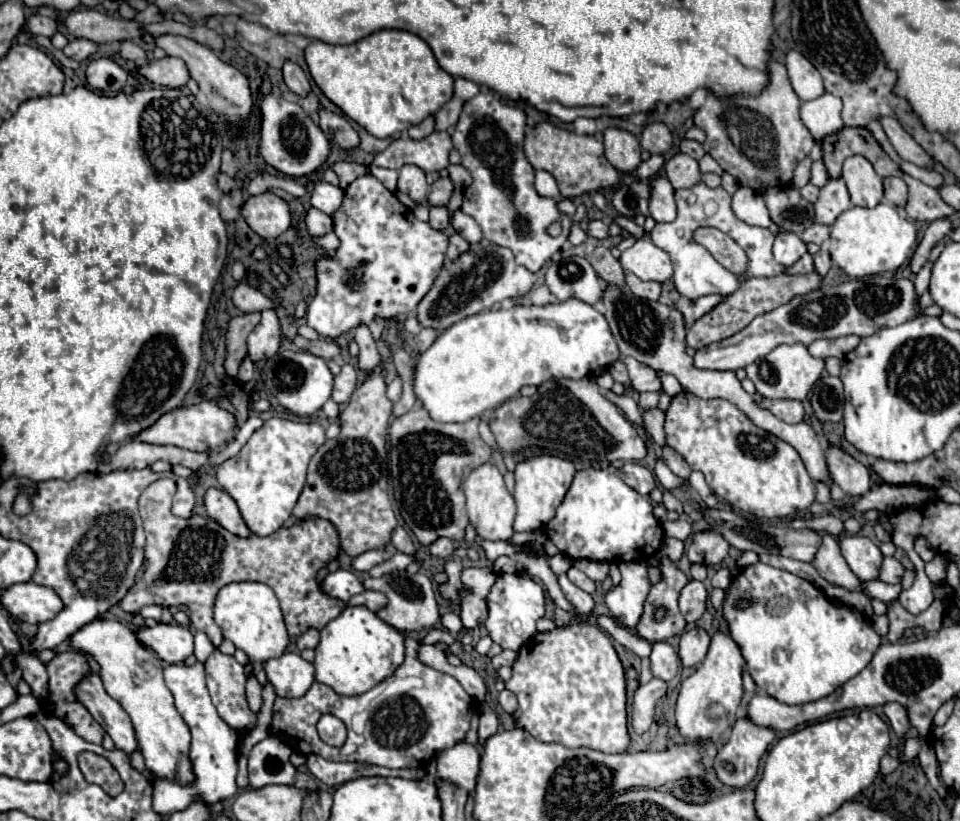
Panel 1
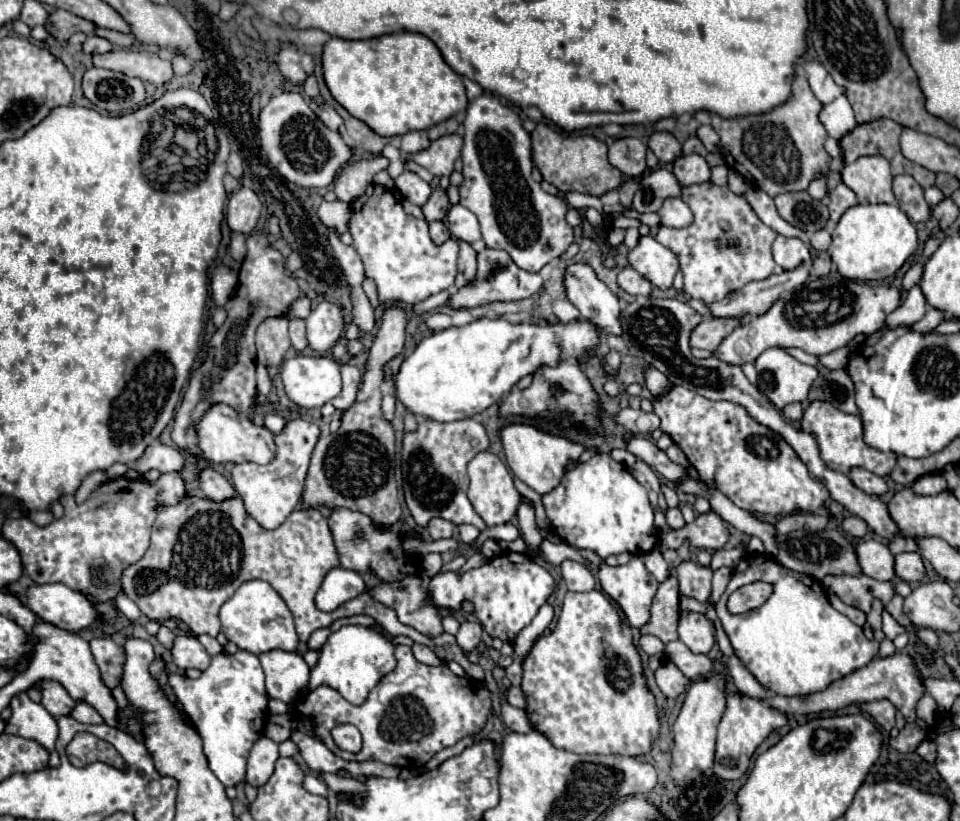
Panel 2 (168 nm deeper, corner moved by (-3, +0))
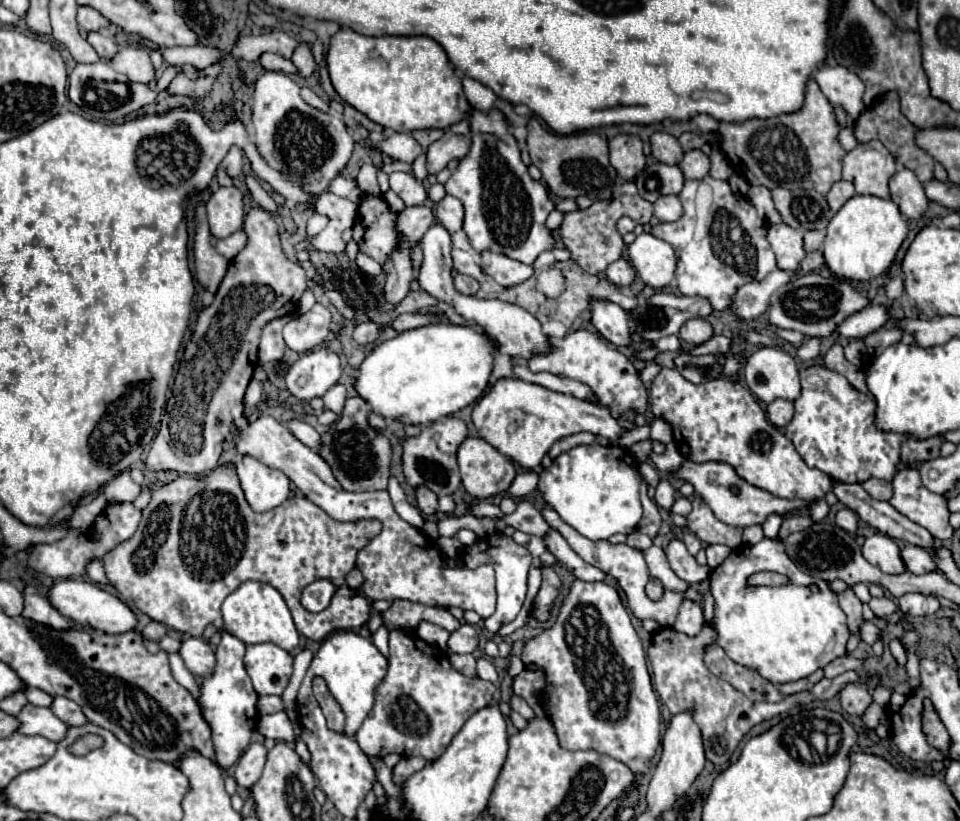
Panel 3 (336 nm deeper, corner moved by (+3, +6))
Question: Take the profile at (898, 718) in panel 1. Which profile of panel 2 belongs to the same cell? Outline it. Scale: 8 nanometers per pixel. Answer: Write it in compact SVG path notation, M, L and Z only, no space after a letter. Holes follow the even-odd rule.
M878 700L878 702L866 702L866 704L858 704L862 712L866 712L868 716L874 718L874 722L890 732L894 728L894 716L896 716L896 708L888 702L888 700Z

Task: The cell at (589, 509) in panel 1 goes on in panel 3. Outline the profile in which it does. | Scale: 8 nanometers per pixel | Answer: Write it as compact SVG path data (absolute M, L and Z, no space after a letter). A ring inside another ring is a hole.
M576 446L562 452L550 468L542 470L538 480L542 500L558 516L588 540L608 540L612 534L632 534L642 520L638 494L638 462L620 446Z

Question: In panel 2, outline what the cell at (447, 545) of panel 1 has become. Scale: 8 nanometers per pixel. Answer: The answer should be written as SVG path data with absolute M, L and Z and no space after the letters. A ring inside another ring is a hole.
M432 518L428 522L428 532L434 540L440 540L440 538L450 538L452 536L452 530L454 530L454 524L448 522L448 520L440 520L440 518Z

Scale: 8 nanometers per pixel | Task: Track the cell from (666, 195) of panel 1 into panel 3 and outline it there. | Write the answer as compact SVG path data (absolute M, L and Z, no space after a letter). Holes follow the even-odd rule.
M666 196L654 202L654 216L660 222L676 222L678 218L682 218L682 214L684 214L684 208L678 196Z

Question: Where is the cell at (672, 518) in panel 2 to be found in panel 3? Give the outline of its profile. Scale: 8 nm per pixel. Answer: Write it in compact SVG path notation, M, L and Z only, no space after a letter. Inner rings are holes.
M660 480L658 488L656 488L656 496L654 496L654 502L662 508L662 510L670 510L672 504L674 504L674 488L666 482L666 480Z

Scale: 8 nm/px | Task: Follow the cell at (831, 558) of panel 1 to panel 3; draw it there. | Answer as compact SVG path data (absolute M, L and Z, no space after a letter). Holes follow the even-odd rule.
M846 588L842 594L838 594L838 602L840 602L840 608L848 616L848 626L852 630L852 634L856 634L858 620L862 618L862 602L856 598L856 594L850 588Z

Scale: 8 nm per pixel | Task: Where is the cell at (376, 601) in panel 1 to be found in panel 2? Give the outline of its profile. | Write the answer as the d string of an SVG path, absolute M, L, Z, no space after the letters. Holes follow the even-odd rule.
M186 494L180 504L162 506L158 510L158 518L152 526L150 546L136 564L130 564L122 572L122 590L150 620L164 622L176 618L184 622L194 636L216 636L220 632L220 606L238 590L240 584L258 578L268 582L282 596L294 616L296 632L302 642L308 642L314 630L326 628L338 618L366 614L376 620L382 632L390 636L404 634L414 642L432 648L442 662L460 662L468 678L484 678L484 670L478 664L468 662L452 634L442 634L430 640L414 628L400 624L394 610L376 602L368 592L362 592L334 612L320 612L314 606L314 594L324 576L338 566L340 558L332 532L326 516L318 508L294 510L278 528L264 530L260 524L256 524L256 520L252 520L252 516L248 516L240 496L214 502Z

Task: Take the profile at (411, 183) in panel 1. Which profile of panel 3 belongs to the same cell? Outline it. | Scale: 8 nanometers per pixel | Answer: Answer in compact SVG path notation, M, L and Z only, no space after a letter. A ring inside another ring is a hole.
M392 172L390 188L406 202L406 206L418 206L426 200L426 188L408 172Z

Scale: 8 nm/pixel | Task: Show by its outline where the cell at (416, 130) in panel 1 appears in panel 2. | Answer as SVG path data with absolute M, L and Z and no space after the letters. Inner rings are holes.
M408 132L402 136L402 144L400 144L400 150L402 154L416 154L416 152L422 152L424 148L428 148L430 140L426 136L426 132Z

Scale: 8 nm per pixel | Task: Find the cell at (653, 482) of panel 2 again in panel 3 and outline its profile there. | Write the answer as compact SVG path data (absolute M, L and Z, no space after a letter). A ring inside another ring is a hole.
M640 478L640 500L642 500L642 508L644 508L644 516L642 516L642 522L638 524L638 530L642 534L648 534L648 536L656 536L658 530L660 530L660 512L658 512L658 506L654 500L648 498L648 484L644 478Z

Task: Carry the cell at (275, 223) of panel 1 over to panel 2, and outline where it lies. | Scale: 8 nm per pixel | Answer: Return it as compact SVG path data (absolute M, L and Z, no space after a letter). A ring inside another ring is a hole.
M240 188L238 192L234 192L226 206L226 222L230 232L248 236L260 218L260 208L262 202L250 188Z

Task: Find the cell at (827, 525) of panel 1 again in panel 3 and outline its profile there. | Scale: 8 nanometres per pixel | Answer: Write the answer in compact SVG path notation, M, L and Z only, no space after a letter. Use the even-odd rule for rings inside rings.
M788 514L788 516L784 516L782 528L780 528L780 538L786 538L786 534L794 532L794 530L806 530L806 526L812 526L812 518L810 516Z

